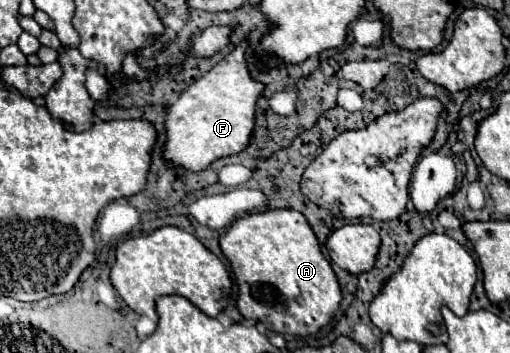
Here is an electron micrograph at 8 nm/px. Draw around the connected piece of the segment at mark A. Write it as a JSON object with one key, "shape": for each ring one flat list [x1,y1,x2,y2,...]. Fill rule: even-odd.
{"shape":[[272,209,272,211,242,215,220,237,220,249,224,257,230,261,232,273,238,283,238,299,236,299,238,311,246,319,260,321,276,333,282,335,290,333,302,337,312,335,332,319,342,301,338,279,330,263,324,259,318,239,310,229,306,217,296,209]]}

